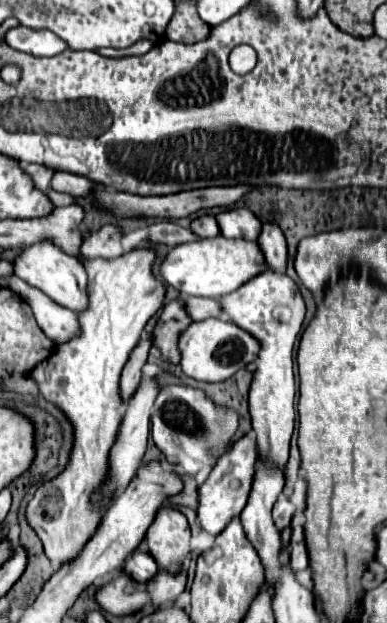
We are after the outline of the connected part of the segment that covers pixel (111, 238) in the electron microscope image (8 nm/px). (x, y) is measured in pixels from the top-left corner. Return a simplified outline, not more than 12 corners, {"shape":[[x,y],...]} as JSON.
{"shape":[[107,223],[83,241],[85,257],[123,255],[123,229]]}

